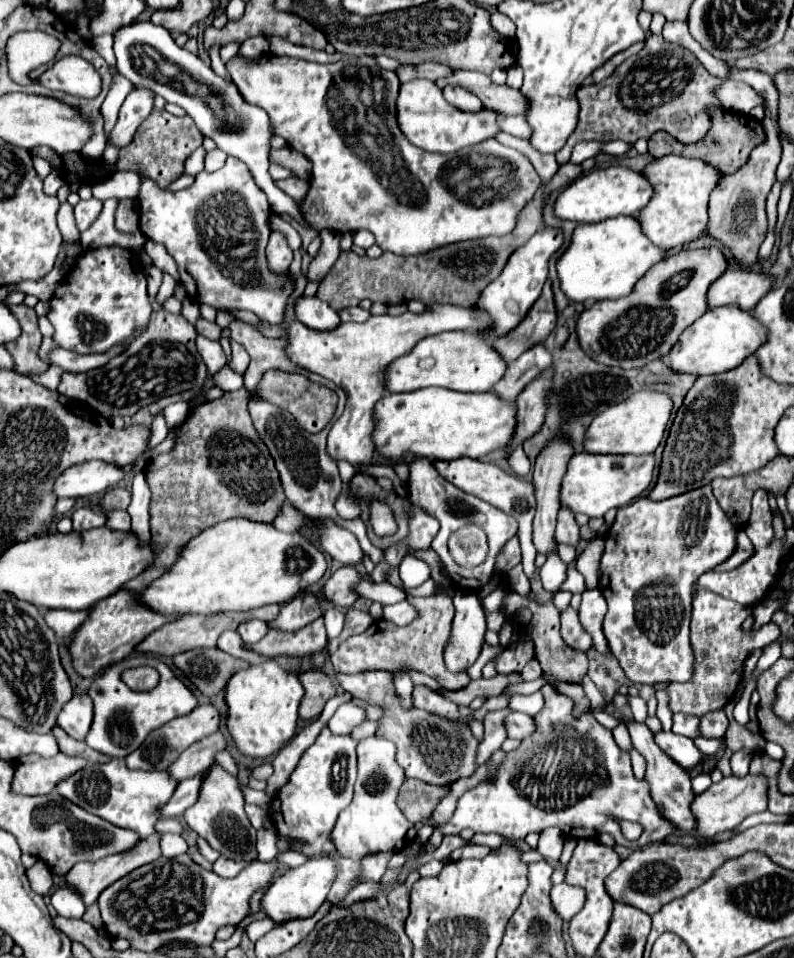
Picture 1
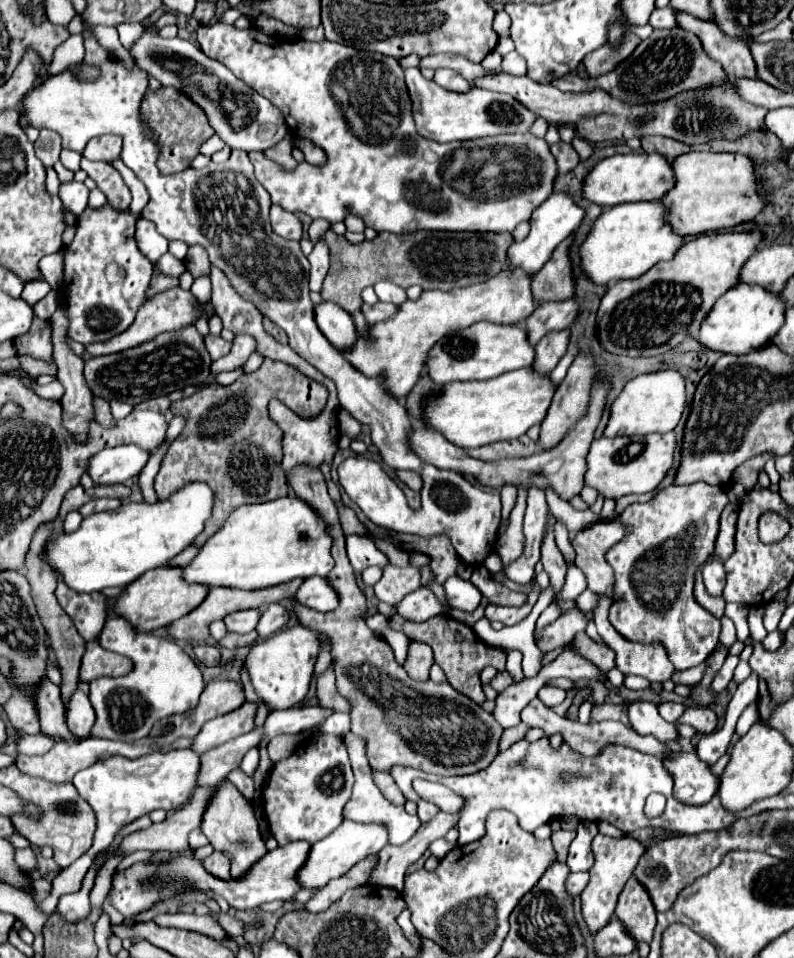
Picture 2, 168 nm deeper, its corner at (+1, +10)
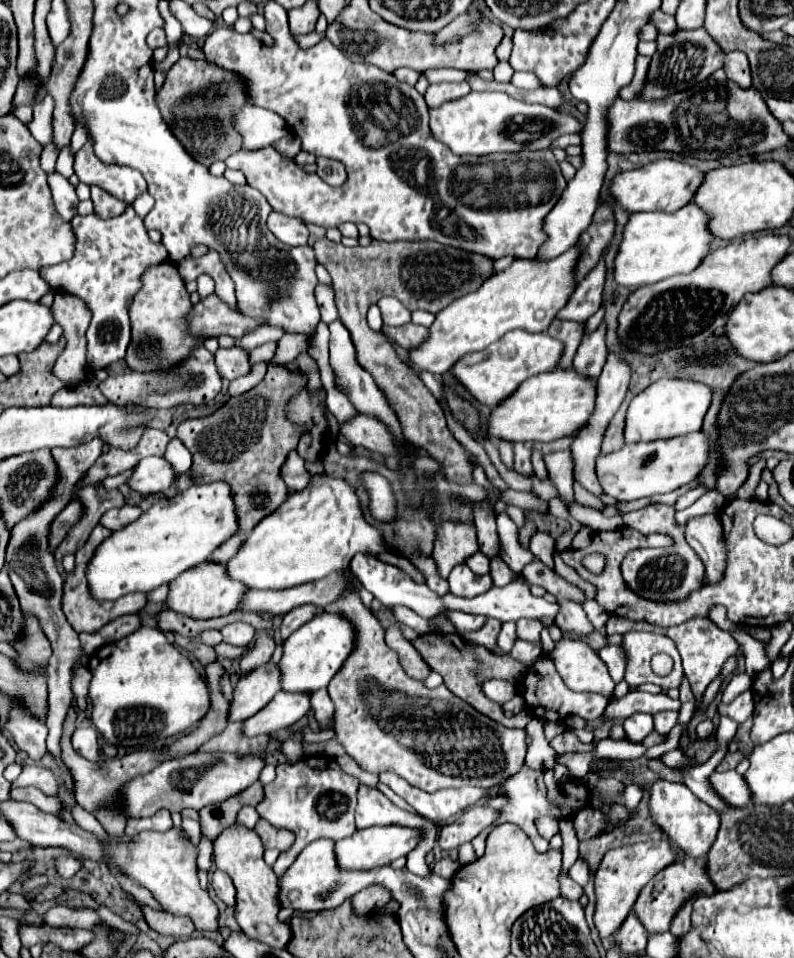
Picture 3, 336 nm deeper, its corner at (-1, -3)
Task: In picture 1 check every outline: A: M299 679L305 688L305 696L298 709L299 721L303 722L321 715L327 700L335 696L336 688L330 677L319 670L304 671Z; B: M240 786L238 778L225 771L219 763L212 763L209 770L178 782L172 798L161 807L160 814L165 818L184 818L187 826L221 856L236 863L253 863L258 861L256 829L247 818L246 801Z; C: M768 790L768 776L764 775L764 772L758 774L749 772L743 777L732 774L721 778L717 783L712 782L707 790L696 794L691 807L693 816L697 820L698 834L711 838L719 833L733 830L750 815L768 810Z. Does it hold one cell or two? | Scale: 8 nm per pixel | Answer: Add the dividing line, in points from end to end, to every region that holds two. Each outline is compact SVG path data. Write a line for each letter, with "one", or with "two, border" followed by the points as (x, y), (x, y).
A: one
B: two, border (208, 770), (199, 789), (199, 796), (183, 814), (183, 817)
C: one

